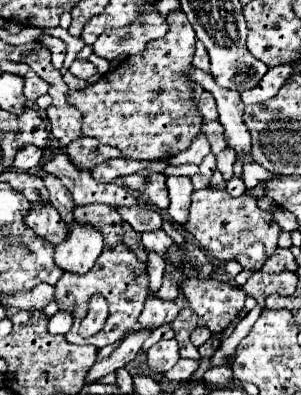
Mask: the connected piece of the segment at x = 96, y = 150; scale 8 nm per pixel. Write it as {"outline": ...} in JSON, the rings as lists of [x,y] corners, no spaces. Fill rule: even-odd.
{"outline":[[[80,137],[76,139],[74,143],[68,145],[66,149],[70,161],[78,167],[78,169],[84,169],[84,171],[92,171],[96,165],[108,161],[108,159],[122,159],[124,155],[118,153],[118,149],[114,147],[106,147],[106,145],[100,145],[96,139],[92,137]]]}

